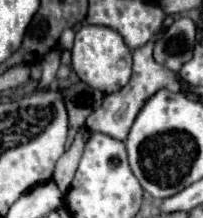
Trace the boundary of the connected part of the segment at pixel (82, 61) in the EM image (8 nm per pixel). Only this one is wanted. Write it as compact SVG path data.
M85 24L75 36L75 46L71 52L73 52L71 66L77 72L77 76L85 84L101 90L103 94L121 90L131 78L131 48L125 44L123 36L113 28Z

